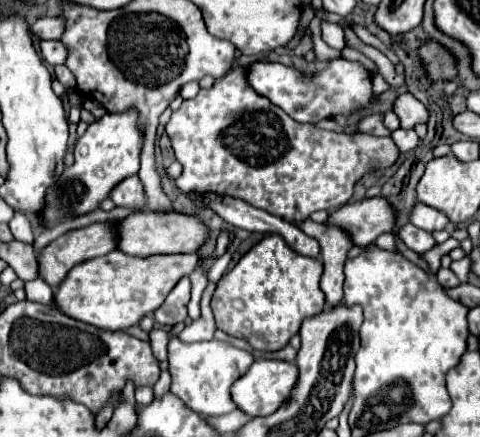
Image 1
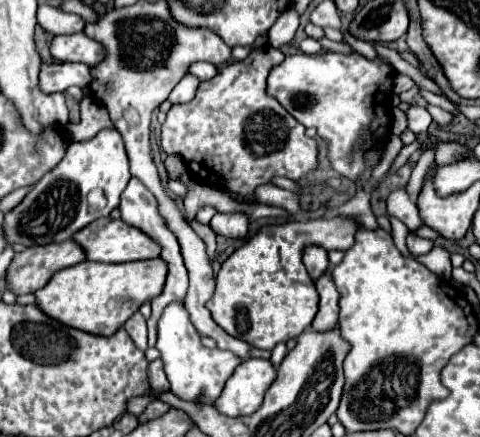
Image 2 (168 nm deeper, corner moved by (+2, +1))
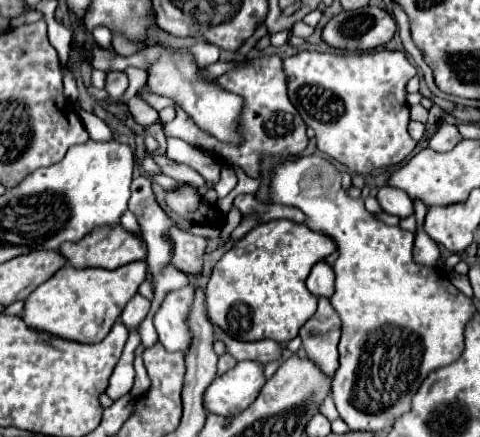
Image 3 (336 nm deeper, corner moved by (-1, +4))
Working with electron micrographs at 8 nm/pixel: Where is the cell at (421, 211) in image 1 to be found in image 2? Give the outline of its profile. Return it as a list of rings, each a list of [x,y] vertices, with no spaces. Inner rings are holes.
[[[393,190],[389,196],[387,196],[387,212],[389,216],[395,216],[399,218],[409,230],[415,230],[417,226],[421,226],[421,218],[419,218],[419,212],[417,212],[417,204],[409,200],[407,192],[405,190]]]

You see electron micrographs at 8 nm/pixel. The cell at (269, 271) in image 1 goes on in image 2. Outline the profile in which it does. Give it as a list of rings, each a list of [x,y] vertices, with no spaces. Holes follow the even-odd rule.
[[[320,217],[313,220],[291,220],[285,224],[271,224],[263,226],[255,236],[251,236],[241,248],[237,248],[223,264],[217,274],[215,294],[207,302],[207,308],[213,316],[213,320],[231,336],[237,336],[245,342],[249,342],[255,348],[273,350],[279,342],[287,342],[291,338],[297,338],[303,330],[307,330],[317,314],[317,302],[319,294],[315,290],[315,284],[311,282],[301,256],[307,246],[322,245],[324,249],[346,251],[355,242],[357,224],[341,218]]]

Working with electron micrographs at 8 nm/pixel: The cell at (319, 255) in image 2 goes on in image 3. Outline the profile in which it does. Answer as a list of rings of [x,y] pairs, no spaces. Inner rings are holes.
[[[320,259],[308,279],[306,279],[306,287],[316,295],[316,297],[332,297],[334,293],[334,271],[332,271],[332,265],[326,263],[324,259]]]

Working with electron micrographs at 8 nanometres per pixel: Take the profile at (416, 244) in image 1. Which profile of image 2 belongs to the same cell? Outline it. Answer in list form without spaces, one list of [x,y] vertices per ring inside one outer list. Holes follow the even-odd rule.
[[[413,232],[407,236],[407,248],[411,252],[411,256],[423,256],[433,248],[433,242],[427,238],[419,238]]]

